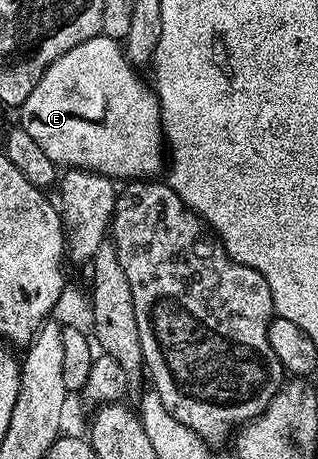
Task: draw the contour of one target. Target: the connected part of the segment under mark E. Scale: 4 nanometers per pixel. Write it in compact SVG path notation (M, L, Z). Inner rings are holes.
M96 35L63 53L39 77L39 85L31 89L31 97L19 108L19 126L34 139L61 167L98 172L109 178L139 181L152 178L167 159L167 144L161 129L161 106L152 86L144 87L137 80L138 68L130 63L124 46L106 35Z

